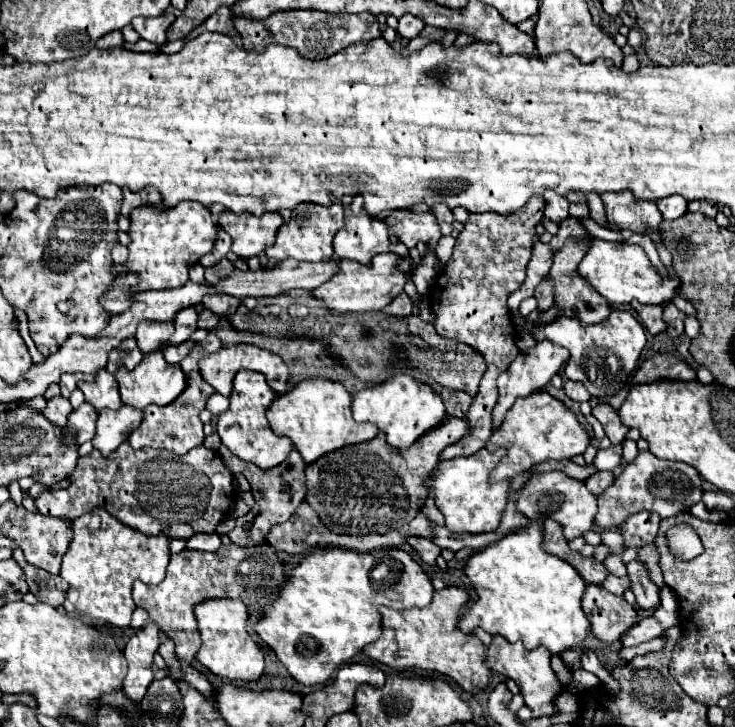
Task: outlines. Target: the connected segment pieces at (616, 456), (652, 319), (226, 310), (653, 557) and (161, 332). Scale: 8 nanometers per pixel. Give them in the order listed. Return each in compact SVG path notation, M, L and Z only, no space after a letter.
M613 445L609 449L599 449L593 465L601 471L601 469L615 469L621 463L621 445Z
M633 301L631 307L637 311L637 315L641 317L645 329L651 333L651 335L657 335L661 331L665 331L665 321L661 319L661 307L659 305L641 305L639 301Z
M211 293L209 297L203 297L203 305L213 313L217 313L219 317L227 317L237 311L241 301L235 297L229 297L227 293Z
M651 543L651 545L641 547L637 559L641 559L647 565L647 569L651 573L651 579L659 585L659 581L663 581L663 575L661 575L661 569L659 569L659 551L657 551L657 545Z
M141 323L137 327L137 345L143 355L159 351L165 347L165 341L173 335L173 323Z

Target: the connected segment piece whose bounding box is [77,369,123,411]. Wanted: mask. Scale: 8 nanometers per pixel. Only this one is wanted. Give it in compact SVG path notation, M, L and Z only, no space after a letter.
M101 369L97 373L95 383L81 383L77 387L83 391L85 401L89 405L93 405L97 411L101 411L101 409L121 409L121 405L123 405L121 399L119 399L115 375L107 373L105 369Z

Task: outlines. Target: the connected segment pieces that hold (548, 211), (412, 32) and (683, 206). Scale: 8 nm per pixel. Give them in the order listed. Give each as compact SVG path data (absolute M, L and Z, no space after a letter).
M545 191L545 219L561 223L569 217L569 201L553 191Z
M403 15L399 19L399 27L397 27L397 33L403 37L403 39L413 39L417 37L417 33L421 33L421 29L425 27L425 23L413 15Z
M669 195L657 201L657 207L661 209L663 219L677 219L687 211L687 201L681 195Z

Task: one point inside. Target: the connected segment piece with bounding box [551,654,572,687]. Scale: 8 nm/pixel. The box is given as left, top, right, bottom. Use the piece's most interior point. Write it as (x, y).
(563, 673)

